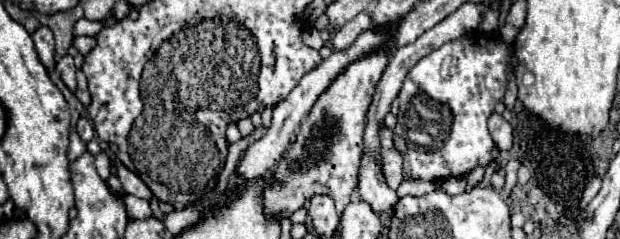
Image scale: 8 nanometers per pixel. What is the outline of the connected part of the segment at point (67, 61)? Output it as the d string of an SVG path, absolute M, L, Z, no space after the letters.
M63 56L59 62L57 62L57 70L59 70L59 74L61 74L61 80L63 80L63 84L71 90L71 92L75 92L75 88L77 88L77 80L75 80L75 64L73 64L73 56Z

